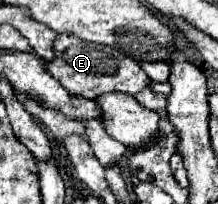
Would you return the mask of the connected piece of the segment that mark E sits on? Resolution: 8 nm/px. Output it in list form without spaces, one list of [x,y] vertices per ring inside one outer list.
[[[60,34],[56,42],[56,58],[48,64],[52,74],[60,80],[60,84],[72,92],[80,94],[84,98],[98,98],[100,94],[106,92],[124,92],[132,94],[136,100],[140,100],[146,108],[154,112],[162,112],[166,108],[166,96],[158,96],[150,86],[152,80],[146,76],[146,72],[140,68],[138,62],[134,62],[128,56],[120,56],[116,50],[106,48],[106,46],[96,46],[92,42],[84,42],[76,36]]]

